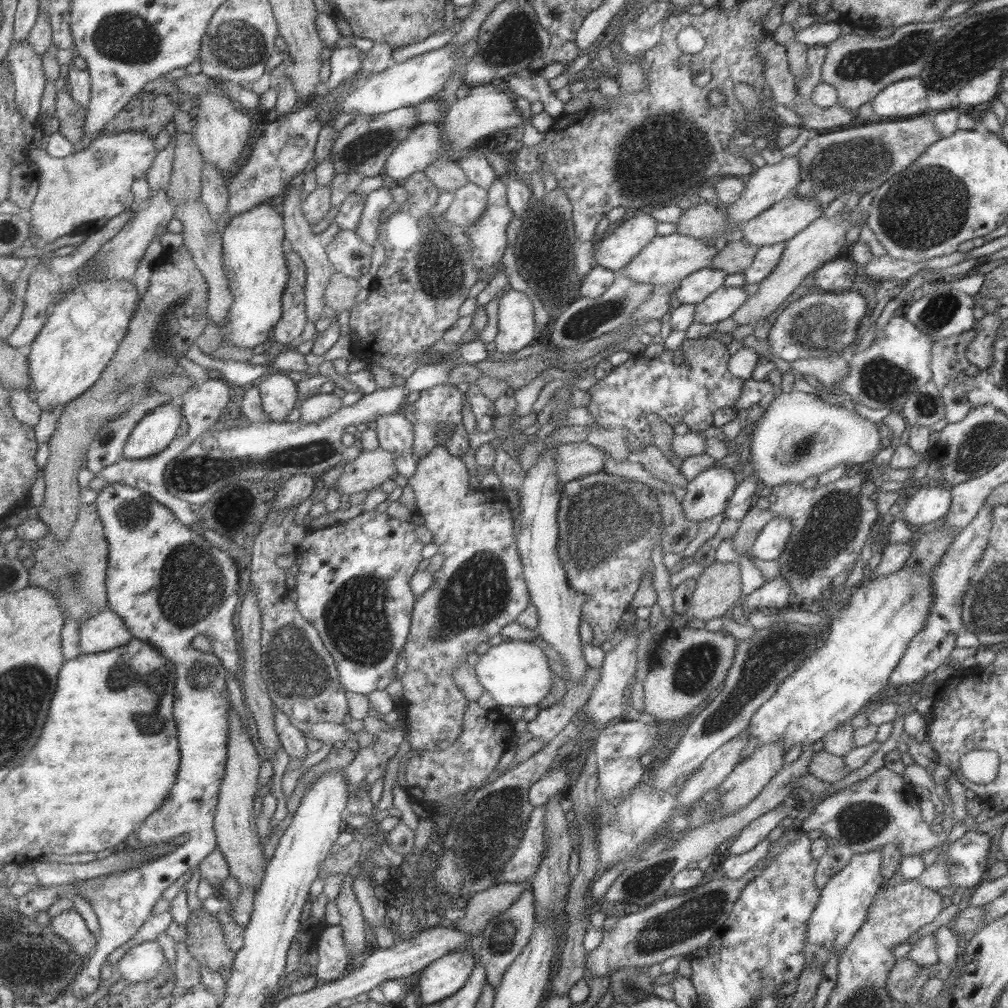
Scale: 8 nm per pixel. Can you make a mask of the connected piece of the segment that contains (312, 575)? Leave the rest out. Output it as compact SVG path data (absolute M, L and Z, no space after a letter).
M369 511L366 513L359 513L353 518L349 518L345 521L339 521L332 525L322 527L319 530L311 530L307 533L299 546L294 548L295 556L299 560L299 567L295 574L296 583L294 589L297 594L297 600L295 600L295 610L299 612L299 615L303 617L307 622L310 622L315 630L318 632L319 638L322 640L324 647L328 650L328 653L332 656L335 661L338 682L342 684L343 690L346 693L355 694L369 694L373 690L383 690L387 684L394 680L394 675L397 671L400 671L401 662L398 658L399 652L403 650L408 630L410 627L410 617L413 611L413 605L415 605L416 596L413 596L409 589L409 578L417 564L421 559L421 547L422 543L417 539L415 531L413 531L414 524L410 520L403 521L397 518L392 518L384 512Z

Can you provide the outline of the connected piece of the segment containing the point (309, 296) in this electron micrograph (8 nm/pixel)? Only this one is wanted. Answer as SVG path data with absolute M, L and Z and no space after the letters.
M289 186L284 190L283 200L280 201L281 213L283 219L284 238L286 244L288 244L300 257L305 265L306 270L306 281L304 284L304 305L306 320L309 323L316 323L323 312L323 307L326 306L324 301L324 290L327 286L328 280L330 279L331 273L335 270L332 264L328 261L326 255L326 246L329 241L333 239L333 236L340 230L340 227L336 222L331 221L329 226L315 234L312 231L312 225L306 221L301 210L303 197L295 187Z

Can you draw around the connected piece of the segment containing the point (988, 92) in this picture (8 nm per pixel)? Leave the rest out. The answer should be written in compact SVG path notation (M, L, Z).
M991 68L978 73L969 82L963 85L956 93L956 103L965 103L969 106L990 102L997 96L997 85L1000 84L1001 71Z

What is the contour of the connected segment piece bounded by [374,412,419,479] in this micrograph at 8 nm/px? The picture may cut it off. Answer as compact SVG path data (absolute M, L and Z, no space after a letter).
M398 412L375 418L375 436L379 447L393 454L395 472L405 479L415 473L418 458L412 455L413 427L405 416Z

